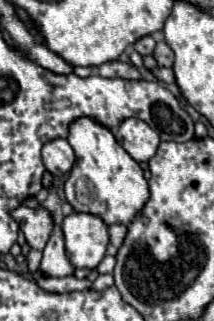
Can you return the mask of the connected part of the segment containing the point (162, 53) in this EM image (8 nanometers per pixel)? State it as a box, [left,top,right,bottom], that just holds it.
[154,40,174,68]

